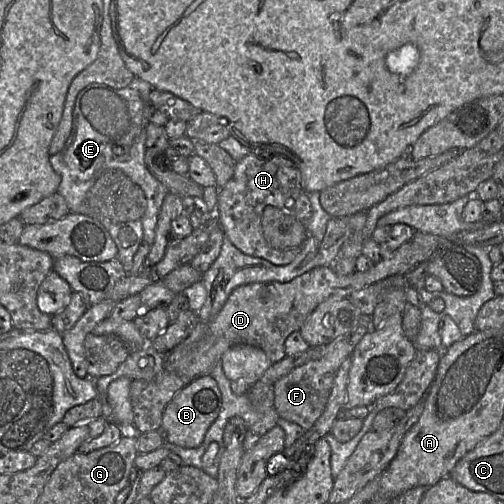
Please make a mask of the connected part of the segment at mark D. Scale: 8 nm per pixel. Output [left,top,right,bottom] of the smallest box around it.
[163,239,430,380]

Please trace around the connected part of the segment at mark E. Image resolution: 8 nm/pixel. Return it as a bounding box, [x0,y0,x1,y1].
[50,77,167,273]

